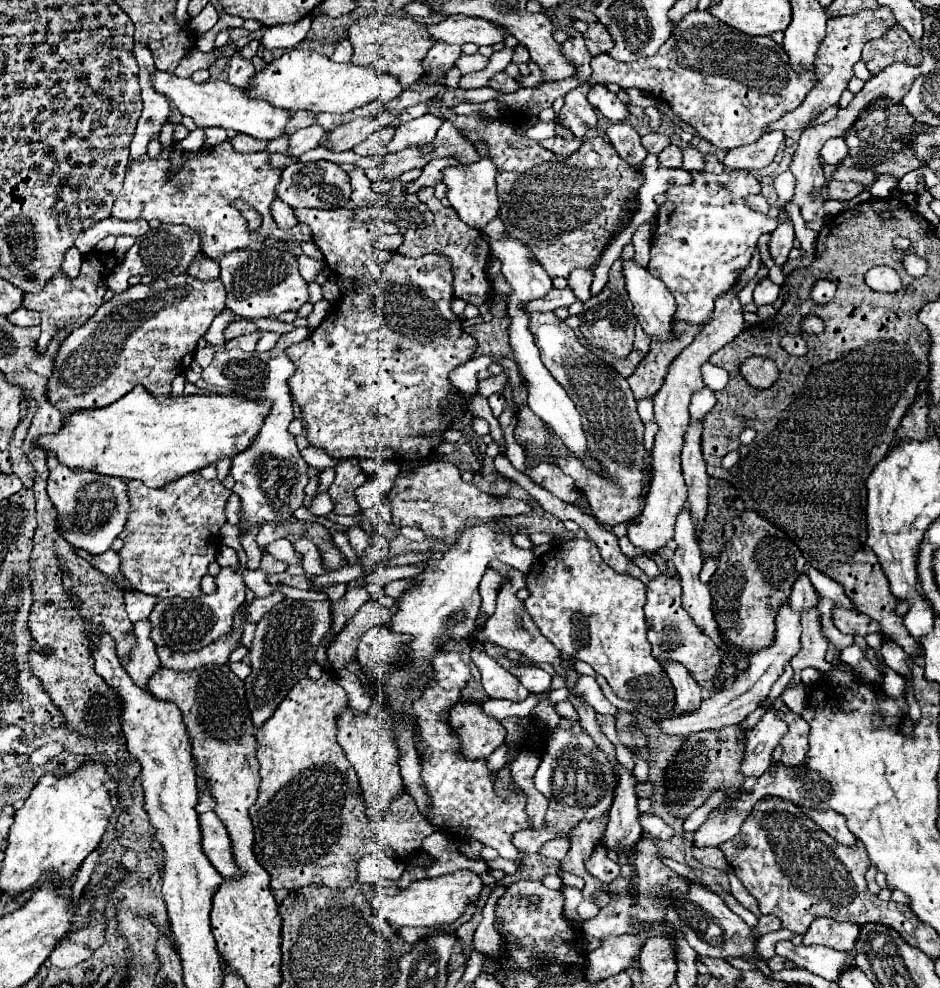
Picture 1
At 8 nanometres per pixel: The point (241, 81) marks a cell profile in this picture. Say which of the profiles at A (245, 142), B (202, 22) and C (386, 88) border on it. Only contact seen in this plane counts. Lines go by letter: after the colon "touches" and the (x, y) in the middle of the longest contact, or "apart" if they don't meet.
A: apart
B: apart
C: touches (250, 79)

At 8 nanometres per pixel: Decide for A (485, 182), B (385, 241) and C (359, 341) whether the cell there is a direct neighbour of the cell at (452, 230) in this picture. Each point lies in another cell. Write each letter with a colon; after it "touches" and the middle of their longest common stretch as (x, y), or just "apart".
A: touches (462, 221)
B: touches (401, 242)
C: touches (430, 253)

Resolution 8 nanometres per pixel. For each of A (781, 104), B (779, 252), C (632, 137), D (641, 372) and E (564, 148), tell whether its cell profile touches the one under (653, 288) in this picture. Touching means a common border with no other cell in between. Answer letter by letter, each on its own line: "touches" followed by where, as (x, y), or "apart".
A: apart
B: apart
C: apart
D: touches (669, 338)
E: apart

